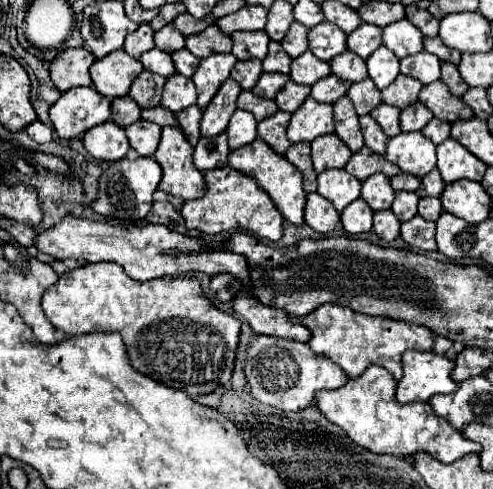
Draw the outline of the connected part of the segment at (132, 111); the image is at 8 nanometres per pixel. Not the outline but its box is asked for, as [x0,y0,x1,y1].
[111,95,141,129]

